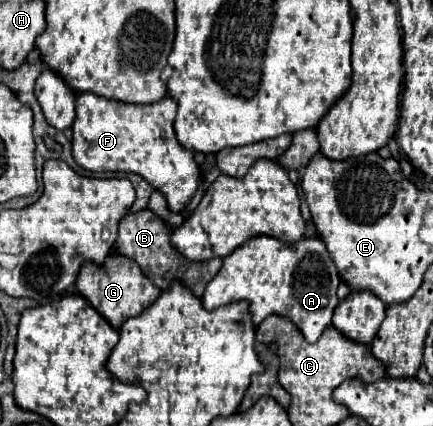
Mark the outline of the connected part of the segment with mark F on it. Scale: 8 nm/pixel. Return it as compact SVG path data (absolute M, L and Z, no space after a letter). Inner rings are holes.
M92 93L76 95L76 119L72 125L72 155L88 171L136 173L166 197L168 209L182 213L200 185L200 169L194 153L188 153L172 133L176 101L164 97L152 105L124 105L104 101Z

